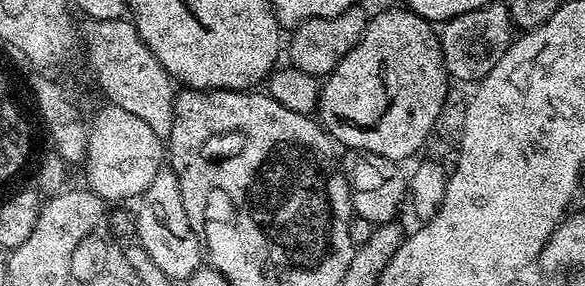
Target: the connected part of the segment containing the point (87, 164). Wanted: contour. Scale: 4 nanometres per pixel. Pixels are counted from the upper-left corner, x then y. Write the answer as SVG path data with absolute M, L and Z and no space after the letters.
M108 103L100 116L100 120L93 123L91 128L91 146L89 157L82 164L82 171L88 176L87 188L103 198L105 202L124 203L127 197L139 198L154 183L158 171L166 165L165 138L154 135L154 131L138 115L130 115L130 111L122 111L122 107Z

